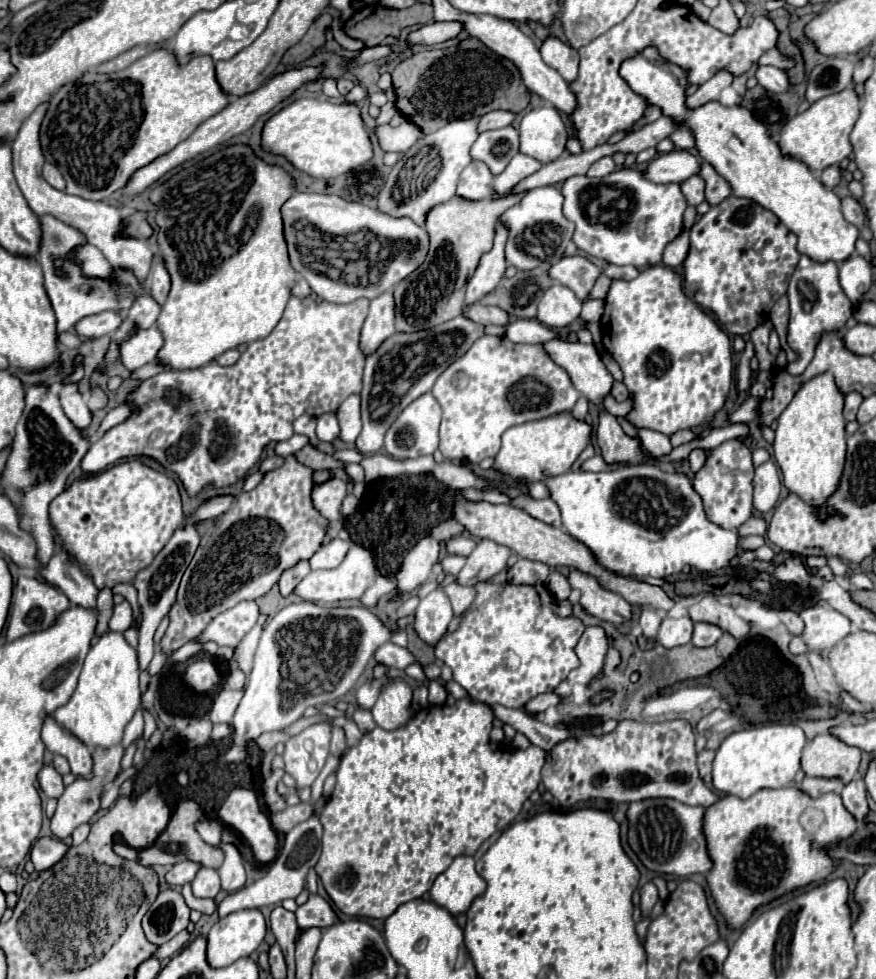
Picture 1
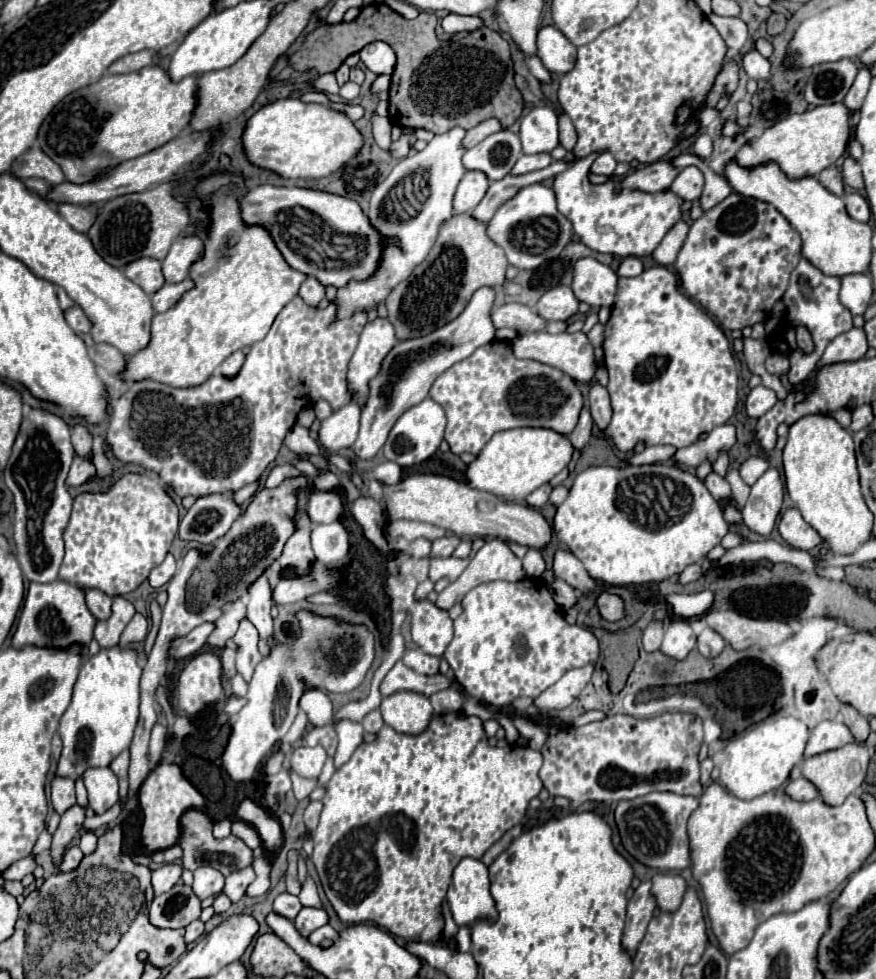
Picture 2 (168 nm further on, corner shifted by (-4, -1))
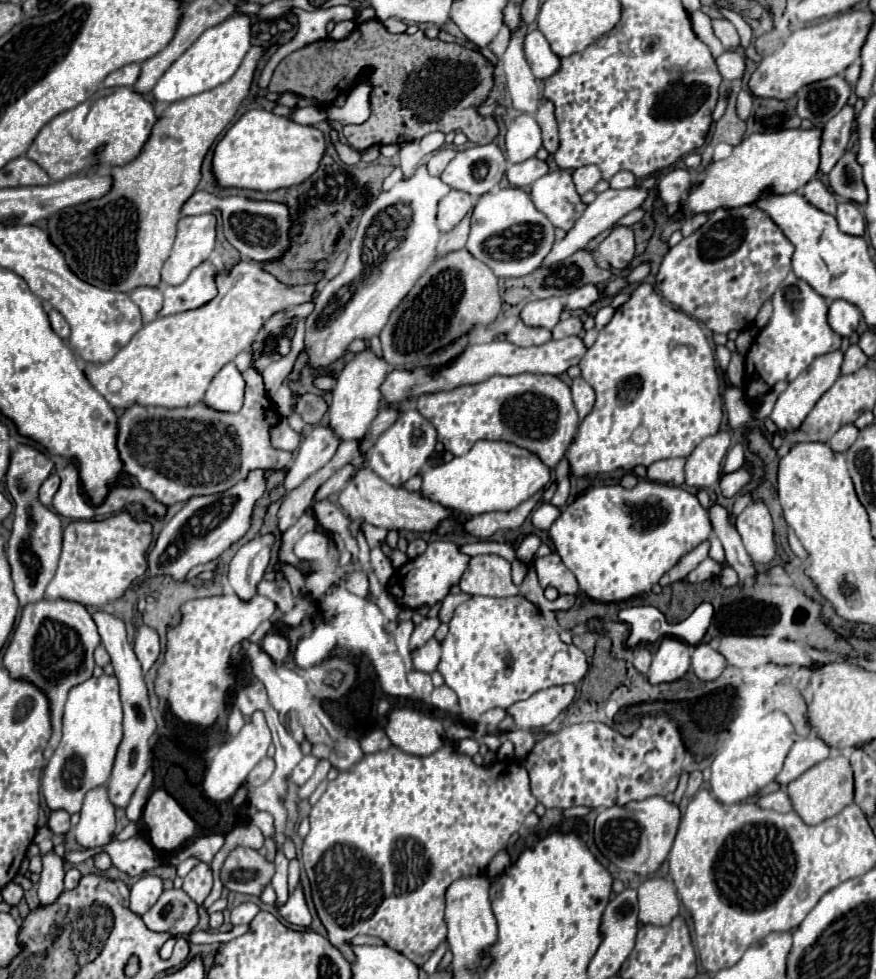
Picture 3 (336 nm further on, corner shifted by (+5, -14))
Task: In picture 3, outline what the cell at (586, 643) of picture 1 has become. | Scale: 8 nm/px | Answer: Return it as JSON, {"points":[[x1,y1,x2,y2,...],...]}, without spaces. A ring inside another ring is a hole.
{"points":[[553,686,533,694,529,700,517,702,507,708,509,716,515,718,517,728,543,728,553,722,575,698,575,686]]}

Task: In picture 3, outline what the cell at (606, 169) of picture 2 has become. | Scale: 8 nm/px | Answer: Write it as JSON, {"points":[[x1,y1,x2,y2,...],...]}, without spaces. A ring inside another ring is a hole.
{"points":[[581,166,573,172,573,180,575,180,577,192,583,196,585,192,593,190,595,184,601,180,601,170,597,166]]}

